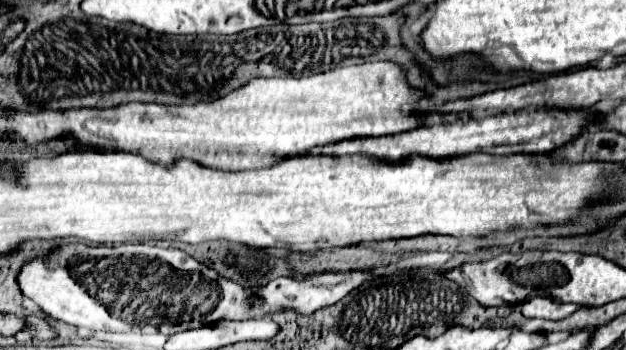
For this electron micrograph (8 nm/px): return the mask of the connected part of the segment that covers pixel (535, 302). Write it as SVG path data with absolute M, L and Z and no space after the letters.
M533 297L521 303L521 313L525 317L539 317L539 319L565 319L573 311L577 311L579 305L567 305L553 301L549 297Z

